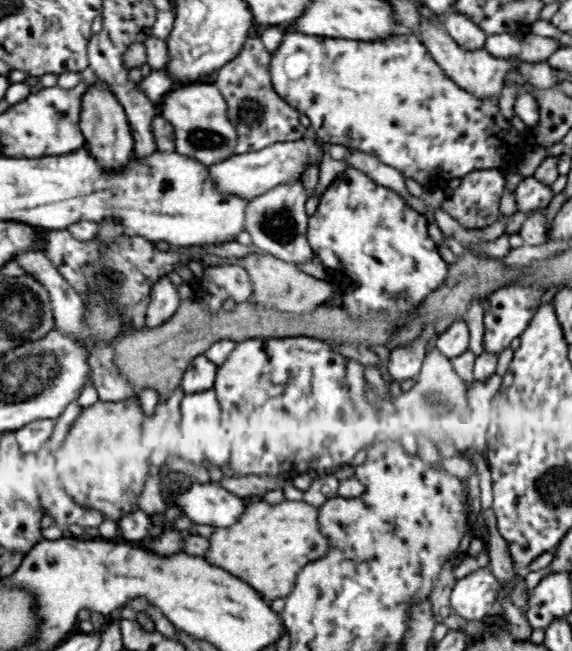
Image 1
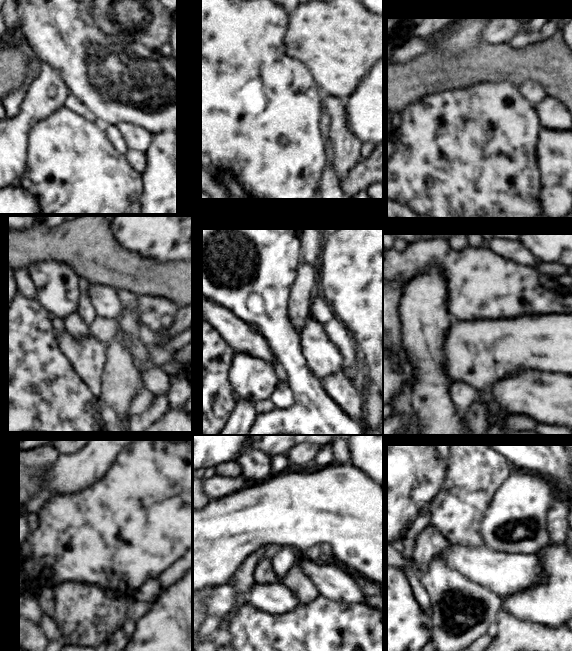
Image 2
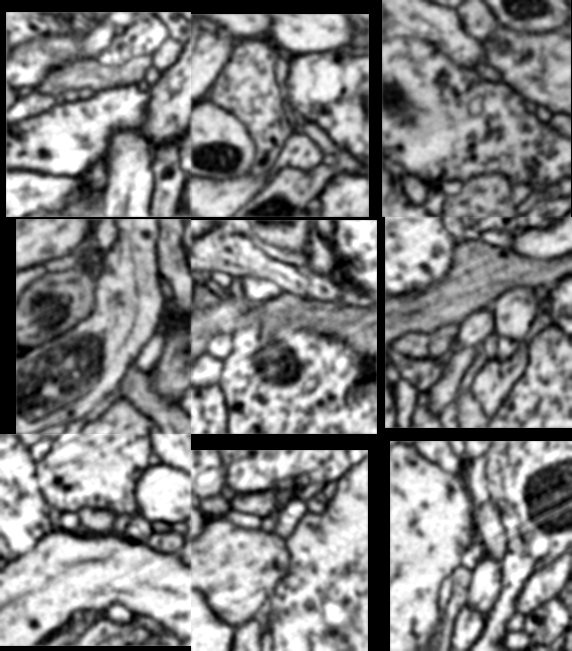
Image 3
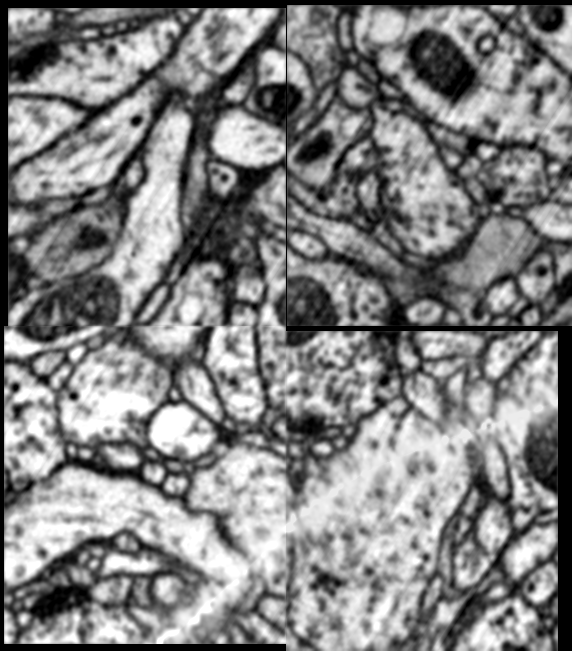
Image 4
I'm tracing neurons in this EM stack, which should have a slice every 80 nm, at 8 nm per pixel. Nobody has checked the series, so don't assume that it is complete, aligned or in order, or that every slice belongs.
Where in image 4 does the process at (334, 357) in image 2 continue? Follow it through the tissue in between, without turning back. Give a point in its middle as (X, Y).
(493, 529)

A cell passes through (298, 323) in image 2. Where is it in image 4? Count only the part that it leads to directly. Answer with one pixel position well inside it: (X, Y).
(494, 469)

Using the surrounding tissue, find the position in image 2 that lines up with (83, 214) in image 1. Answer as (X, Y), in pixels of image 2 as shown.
(459, 377)

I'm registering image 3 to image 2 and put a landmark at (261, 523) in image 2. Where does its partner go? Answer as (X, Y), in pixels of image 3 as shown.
(137, 582)

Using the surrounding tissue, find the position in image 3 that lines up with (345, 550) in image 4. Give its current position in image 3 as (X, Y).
(325, 618)

